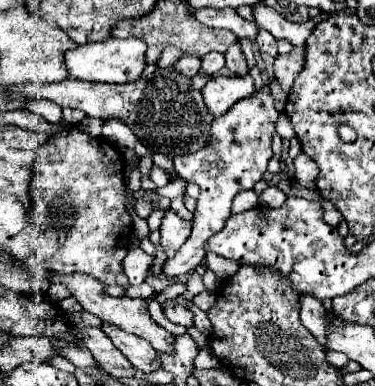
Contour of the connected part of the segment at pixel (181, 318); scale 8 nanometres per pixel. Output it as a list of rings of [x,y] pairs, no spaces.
[[[168,302],[168,304],[162,306],[162,312],[164,312],[164,316],[166,316],[170,322],[174,322],[174,324],[180,324],[180,326],[186,326],[186,328],[192,326],[192,312],[186,310],[186,308],[180,306],[180,304]]]

